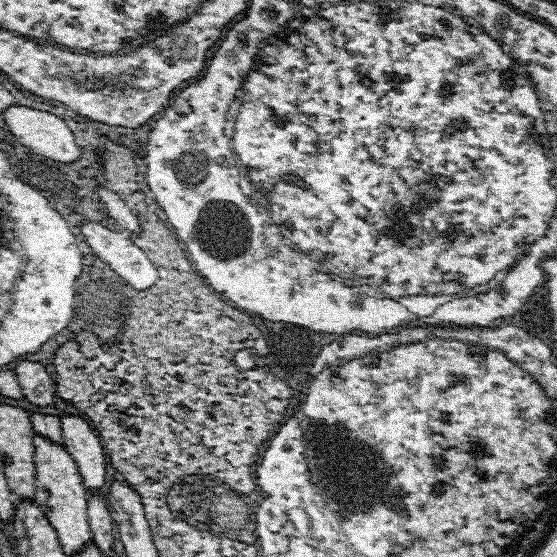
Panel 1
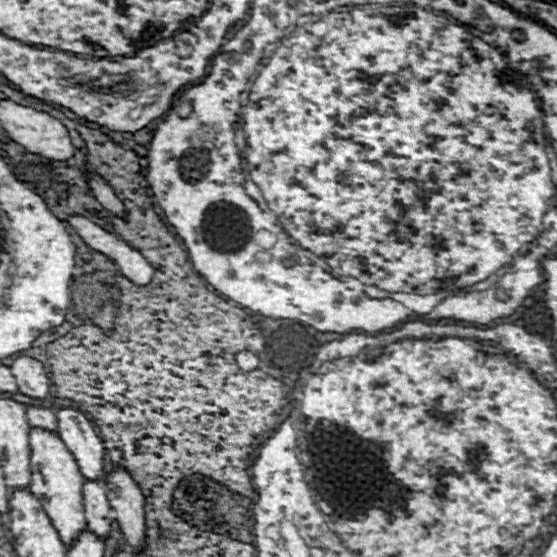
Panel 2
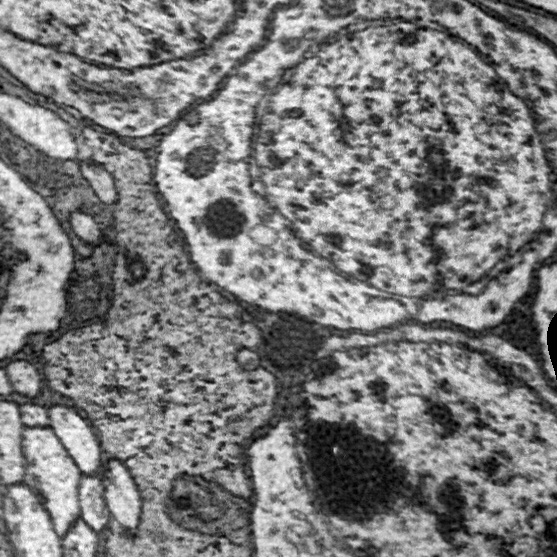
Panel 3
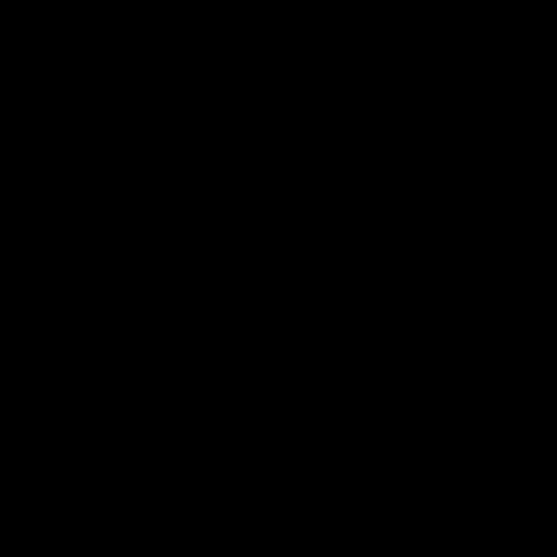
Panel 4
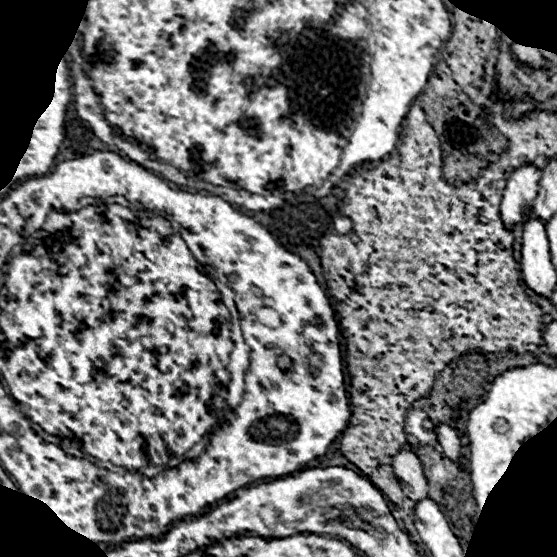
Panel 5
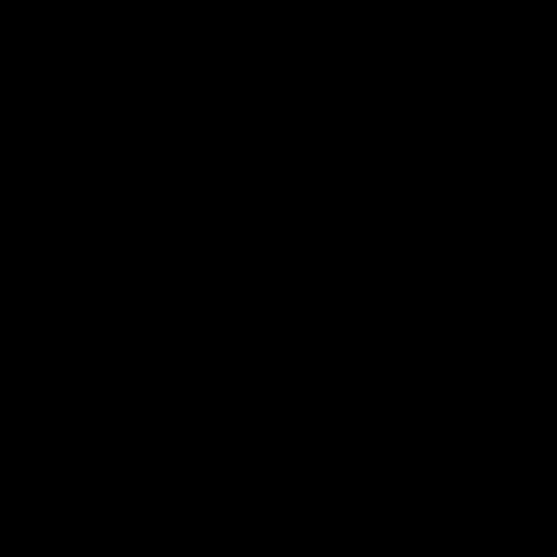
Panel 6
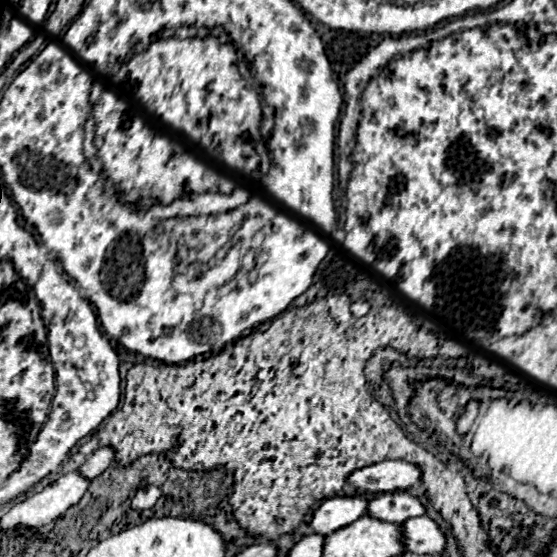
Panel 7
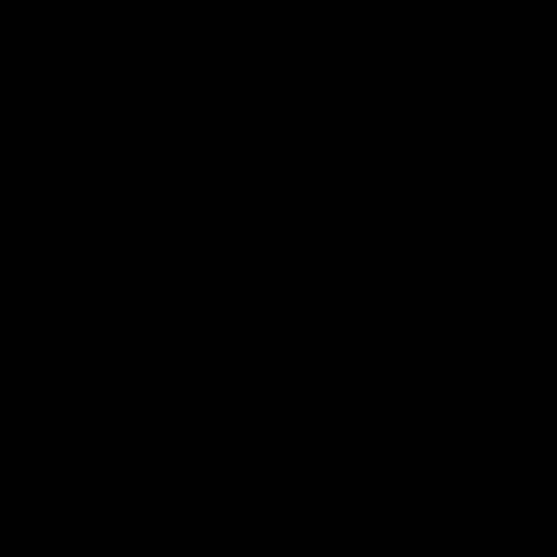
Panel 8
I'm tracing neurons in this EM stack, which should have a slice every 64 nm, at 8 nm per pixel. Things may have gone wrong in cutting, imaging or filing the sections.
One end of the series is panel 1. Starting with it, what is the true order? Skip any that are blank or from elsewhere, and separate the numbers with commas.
1, 2, 3, 5, 7

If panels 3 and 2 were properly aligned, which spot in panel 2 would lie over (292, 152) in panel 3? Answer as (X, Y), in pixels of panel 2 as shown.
(287, 145)

